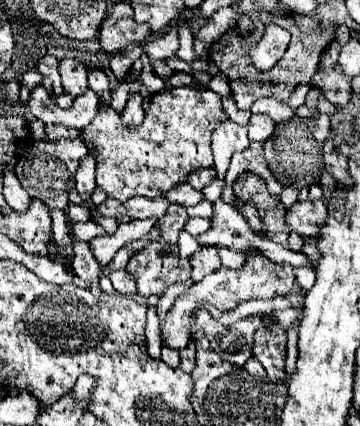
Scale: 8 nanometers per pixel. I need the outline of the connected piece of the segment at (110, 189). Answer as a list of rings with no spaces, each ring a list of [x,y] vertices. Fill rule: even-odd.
[[[177,87],[155,93],[139,127],[121,125],[119,113],[109,105],[103,105],[95,119],[83,129],[97,151],[97,187],[103,189],[107,197],[123,201],[137,195],[153,199],[167,193],[177,183],[185,183],[199,163],[211,167],[211,131],[225,119],[227,115],[221,107],[221,97],[209,89],[193,91],[191,87]],[[129,167],[139,167],[141,193],[133,189],[133,169]]]

